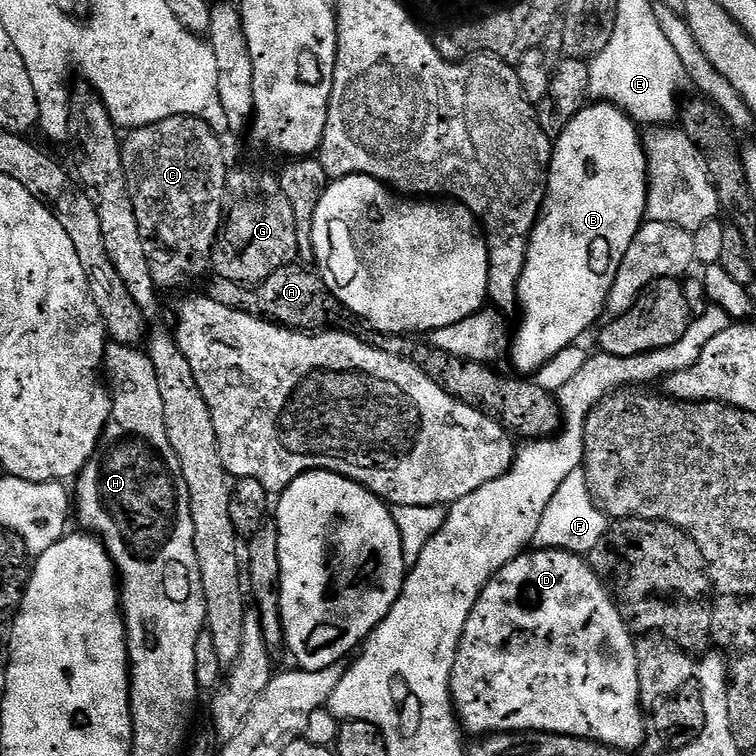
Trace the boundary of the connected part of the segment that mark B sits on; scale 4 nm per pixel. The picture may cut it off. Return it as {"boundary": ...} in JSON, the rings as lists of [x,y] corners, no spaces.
{"boundary":[[[592,102],[585,106],[566,126],[566,130],[555,137],[552,150],[552,164],[548,167],[548,186],[544,189],[544,207],[540,209],[540,218],[536,222],[536,229],[528,243],[526,266],[522,270],[522,278],[518,282],[518,317],[520,325],[515,325],[514,335],[510,340],[510,356],[517,373],[535,374],[546,362],[553,360],[562,350],[573,347],[576,340],[599,316],[604,312],[604,303],[610,294],[610,286],[614,286],[614,274],[618,274],[618,266],[622,266],[622,258],[626,258],[626,250],[634,242],[634,234],[638,234],[640,225],[645,223],[646,198],[648,197],[648,159],[644,153],[644,142],[637,125],[623,108],[613,104]]]}

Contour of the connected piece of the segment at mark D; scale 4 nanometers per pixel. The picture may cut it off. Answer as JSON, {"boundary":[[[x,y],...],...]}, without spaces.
{"boundary":[[[545,548],[543,550],[528,550],[523,554],[515,556],[512,561],[502,570],[498,570],[492,576],[492,581],[482,590],[482,594],[478,598],[478,602],[474,606],[474,610],[470,614],[470,618],[466,622],[466,626],[462,630],[462,638],[460,645],[456,651],[454,658],[454,670],[452,671],[452,702],[454,711],[458,717],[459,723],[462,725],[465,733],[471,734],[487,734],[489,732],[529,732],[530,730],[546,730],[547,732],[557,732],[558,734],[574,734],[581,736],[587,740],[596,740],[599,744],[605,744],[611,748],[621,748],[626,754],[632,754],[635,748],[640,748],[644,744],[644,724],[646,728],[646,712],[640,706],[640,691],[638,690],[638,658],[636,657],[636,640],[628,623],[622,618],[620,609],[616,607],[615,600],[612,599],[612,593],[606,587],[603,580],[597,576],[596,571],[592,569],[591,564],[583,555],[574,552],[559,552],[556,548]]]}

